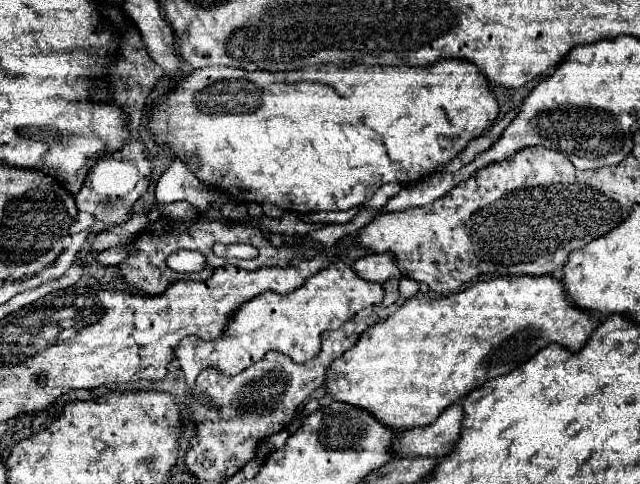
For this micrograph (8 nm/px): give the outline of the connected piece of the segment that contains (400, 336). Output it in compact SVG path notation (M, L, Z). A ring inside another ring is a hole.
M498 277L480 281L462 293L452 293L430 302L419 293L402 303L392 317L372 325L354 349L348 349L326 371L326 391L342 403L366 409L388 429L414 429L430 425L442 409L450 407L486 381L508 375L546 345L562 345L576 353L582 349L598 321L580 311L566 297L564 285L554 277Z

